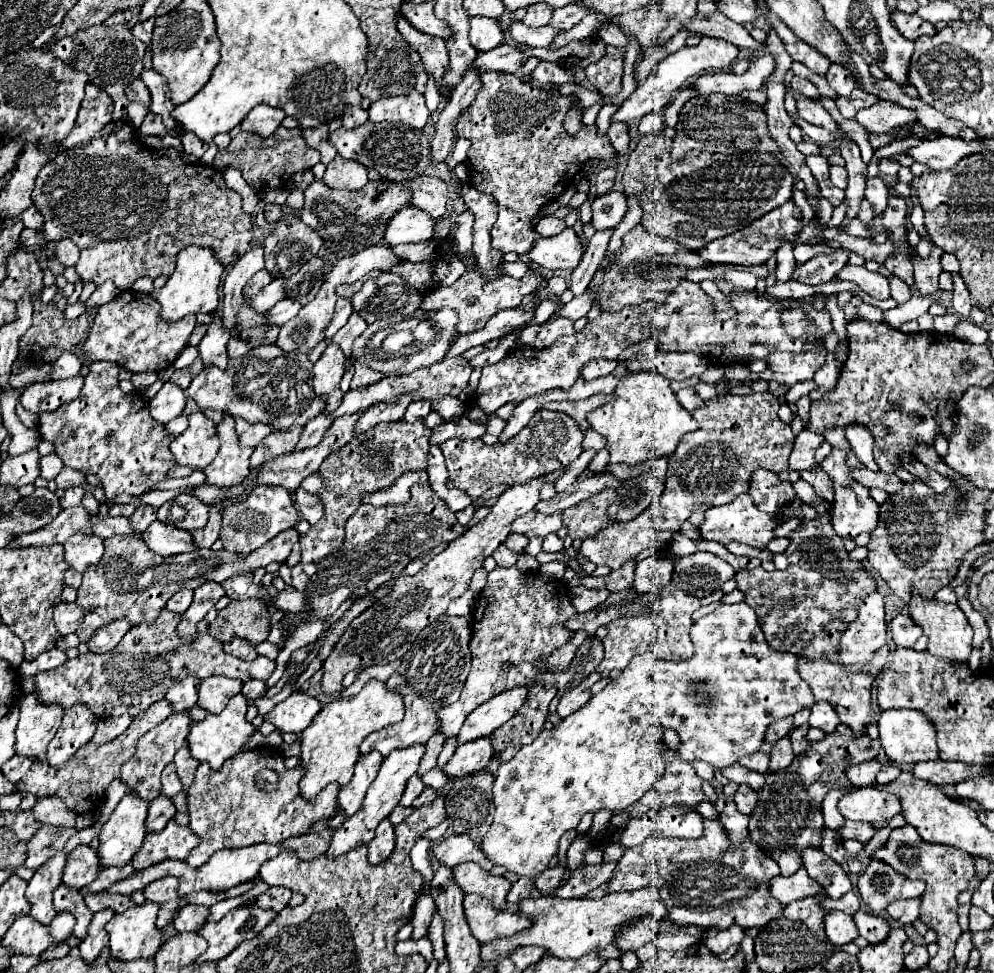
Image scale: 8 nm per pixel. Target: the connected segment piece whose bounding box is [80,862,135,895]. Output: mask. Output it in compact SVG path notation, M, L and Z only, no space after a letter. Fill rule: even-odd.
M130 862L127 866L123 866L122 868L106 868L98 874L97 878L91 884L83 887L80 893L82 895L86 893L97 893L108 888L111 884L117 882L117 880L121 880L125 878L125 876L133 876L133 874L135 874L135 870L133 870L133 866L131 866Z

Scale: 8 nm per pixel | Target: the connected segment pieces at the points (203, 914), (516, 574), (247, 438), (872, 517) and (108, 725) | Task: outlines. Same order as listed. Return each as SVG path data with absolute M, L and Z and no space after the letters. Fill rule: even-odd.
M187 904L173 918L173 928L177 932L195 932L195 930L199 930L203 926L207 916L209 916L209 908L207 906Z
M497 566L493 572L489 572L489 584L479 594L479 602L473 610L475 622L473 622L473 638L469 642L473 666L463 686L461 698L455 704L445 706L445 710L439 710L437 714L441 720L439 732L443 732L445 738L457 736L463 726L463 720L479 704L515 686L525 686L535 678L543 682L547 688L555 686L563 690L563 688L577 686L583 678L595 672L603 658L603 646L597 638L593 638L593 648L589 656L583 662L575 658L565 672L549 672L545 670L543 662L537 662L541 656L551 654L555 648L563 646L571 638L571 632L565 630L563 624L573 614L577 612L571 606L569 592L563 582L549 580L545 584L539 576L523 574L517 568Z
M237 418L237 436L241 440L241 446L253 446L255 448L271 432L275 432L275 428L271 424L263 424L263 422L249 424L249 422Z
M833 448L831 454L821 462L821 468L831 476L833 484L835 484L835 504L831 510L831 524L833 524L833 530L837 532L837 536L843 540L855 538L861 532L873 532L877 528L877 520L879 520L879 504L869 496L867 488L851 482L845 460L847 460L847 452Z
M123 714L119 718L105 718L105 720L101 718L97 724L97 732L93 736L93 742L97 742L97 744L111 742L119 734L123 734L131 722L133 722L133 716L129 716L129 714Z

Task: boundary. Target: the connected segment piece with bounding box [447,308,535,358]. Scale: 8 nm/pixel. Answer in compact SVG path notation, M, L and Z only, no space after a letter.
M523 308L501 310L499 314L495 314L487 322L487 326L483 330L459 336L459 340L449 348L447 358L461 356L465 350L469 350L473 346L481 346L481 344L487 344L491 340L499 340L501 336L505 336L505 334L521 328L521 326L527 326L533 318L535 318L535 308L527 308L527 310L523 310Z

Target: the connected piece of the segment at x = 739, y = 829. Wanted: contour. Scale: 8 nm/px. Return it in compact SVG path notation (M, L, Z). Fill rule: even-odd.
M727 798L727 804L723 808L723 812L719 814L719 820L723 822L725 830L729 832L729 838L737 844L743 842L747 838L747 824L749 824L749 816L741 814L733 802L733 798Z

